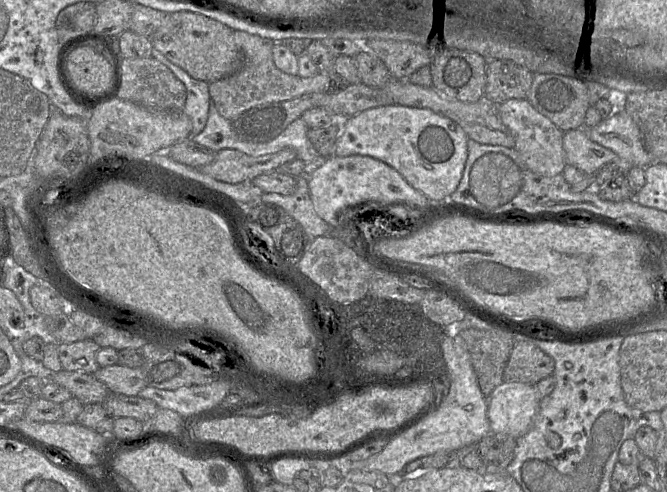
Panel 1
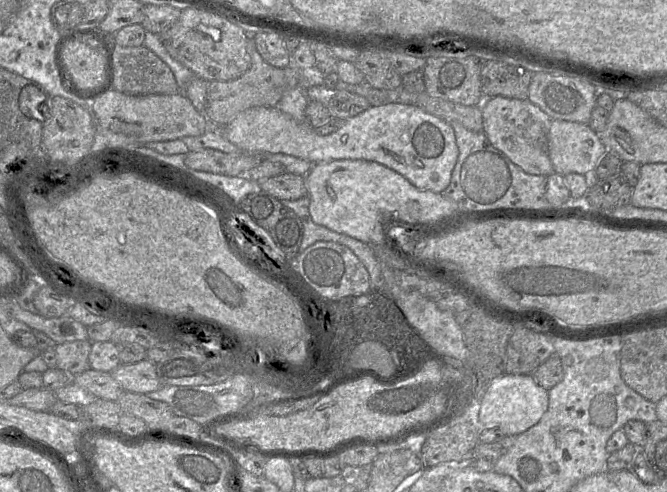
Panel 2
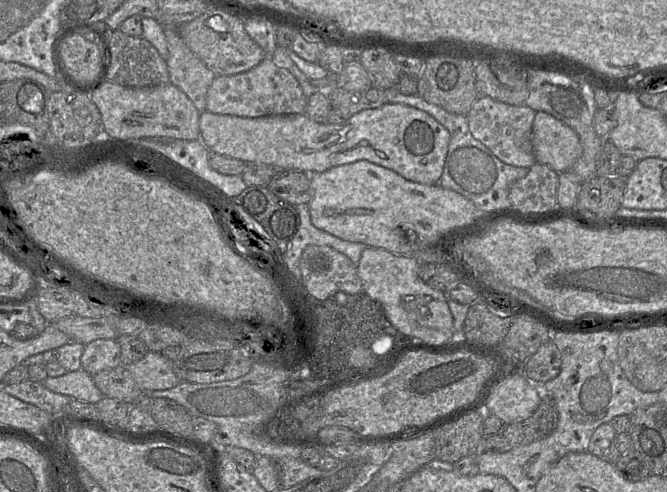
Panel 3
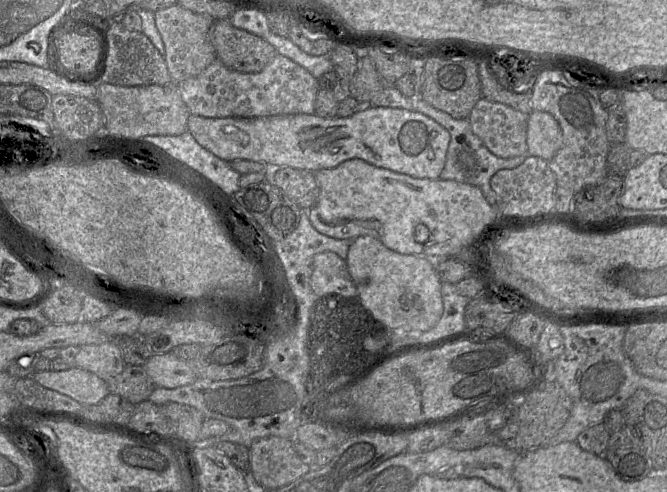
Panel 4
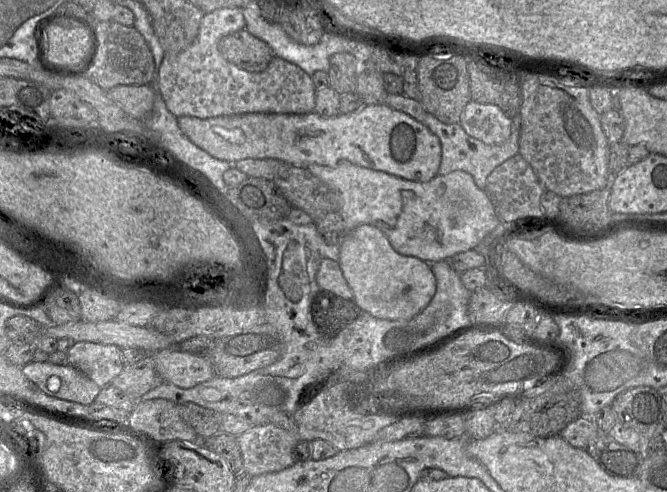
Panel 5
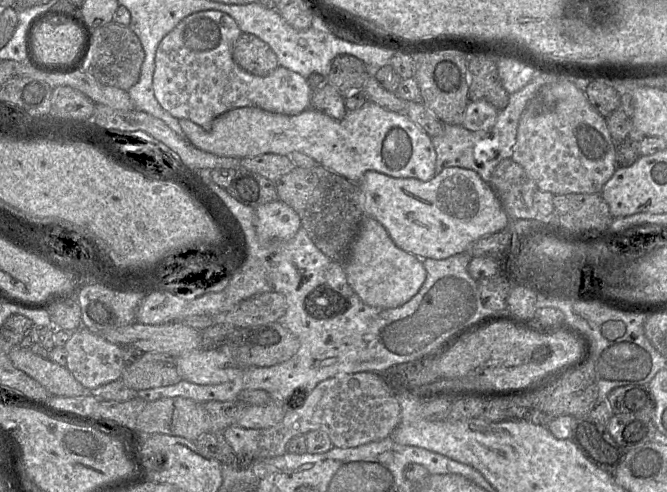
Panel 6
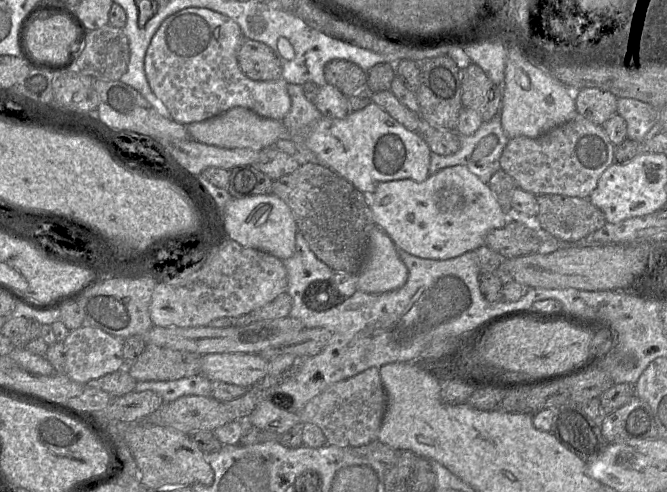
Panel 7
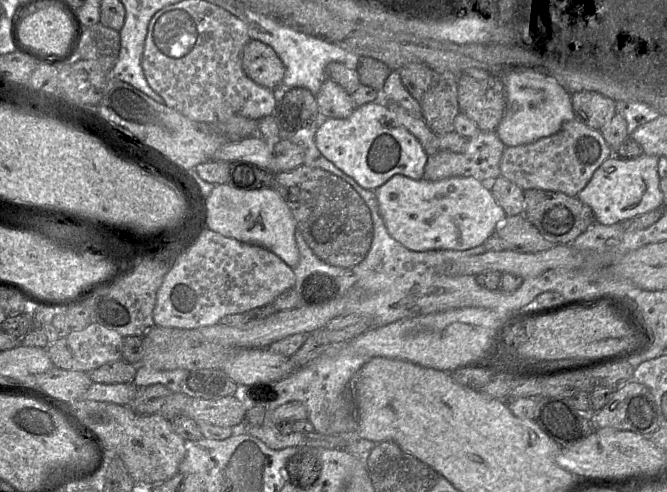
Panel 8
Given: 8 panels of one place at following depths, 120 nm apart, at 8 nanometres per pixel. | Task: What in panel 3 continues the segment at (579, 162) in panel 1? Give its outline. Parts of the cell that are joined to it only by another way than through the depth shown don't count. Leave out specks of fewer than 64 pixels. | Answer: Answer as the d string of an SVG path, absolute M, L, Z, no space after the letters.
M542 111L535 114L531 142L536 162L558 173L570 170L582 154L577 133Z

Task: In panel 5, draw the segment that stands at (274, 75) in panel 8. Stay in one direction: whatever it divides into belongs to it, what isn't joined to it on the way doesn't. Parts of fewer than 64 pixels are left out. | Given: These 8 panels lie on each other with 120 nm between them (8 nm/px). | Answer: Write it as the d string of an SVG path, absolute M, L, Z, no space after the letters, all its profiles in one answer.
M246 29L224 36L219 51L227 61L248 72L264 71L274 58L270 46Z

